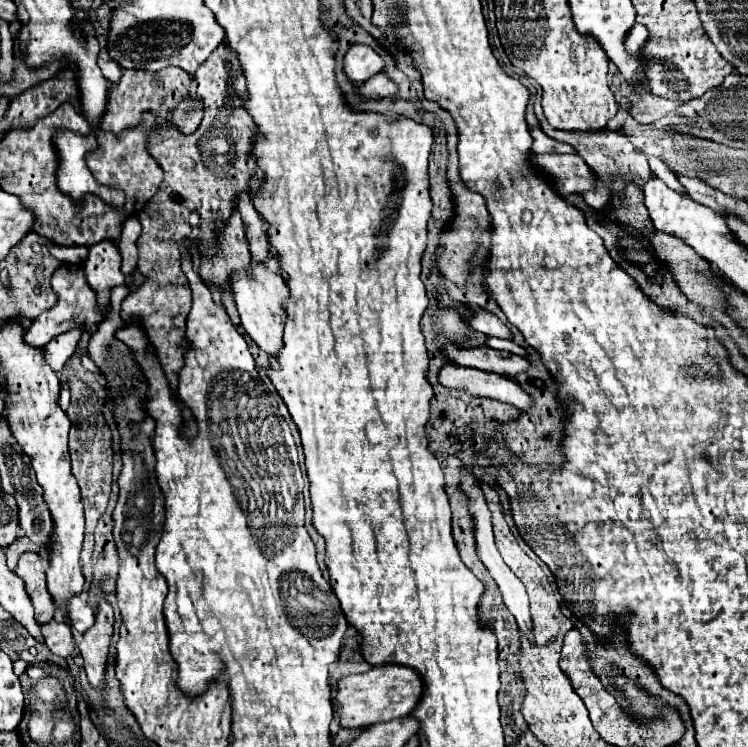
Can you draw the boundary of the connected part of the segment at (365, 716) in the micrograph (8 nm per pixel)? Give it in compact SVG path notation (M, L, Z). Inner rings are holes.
M402 665L374 667L362 675L348 675L338 679L338 691L332 693L332 705L340 707L340 727L344 729L364 729L376 723L386 723L392 719L406 717L422 695L420 675Z

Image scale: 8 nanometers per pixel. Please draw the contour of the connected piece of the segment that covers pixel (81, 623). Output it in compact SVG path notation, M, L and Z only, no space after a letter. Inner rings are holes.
M70 597L66 603L66 619L70 627L78 633L84 633L94 623L92 607L86 603L86 597Z

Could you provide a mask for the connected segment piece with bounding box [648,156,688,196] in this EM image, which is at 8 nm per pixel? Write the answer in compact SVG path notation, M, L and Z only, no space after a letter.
M649 156L648 162L652 172L659 179L664 181L668 187L678 191L678 193L682 193L682 195L688 196L686 191L684 191L684 187L680 185L680 182L676 179L674 173L664 164L663 161L661 161L658 157Z

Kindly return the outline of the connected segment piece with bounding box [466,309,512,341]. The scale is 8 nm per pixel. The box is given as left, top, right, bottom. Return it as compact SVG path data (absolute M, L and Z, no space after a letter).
M474 309L470 311L470 315L466 317L466 323L474 329L474 331L480 331L484 335L496 335L496 337L502 337L502 339L512 339L512 333L510 329L490 311L486 309Z

